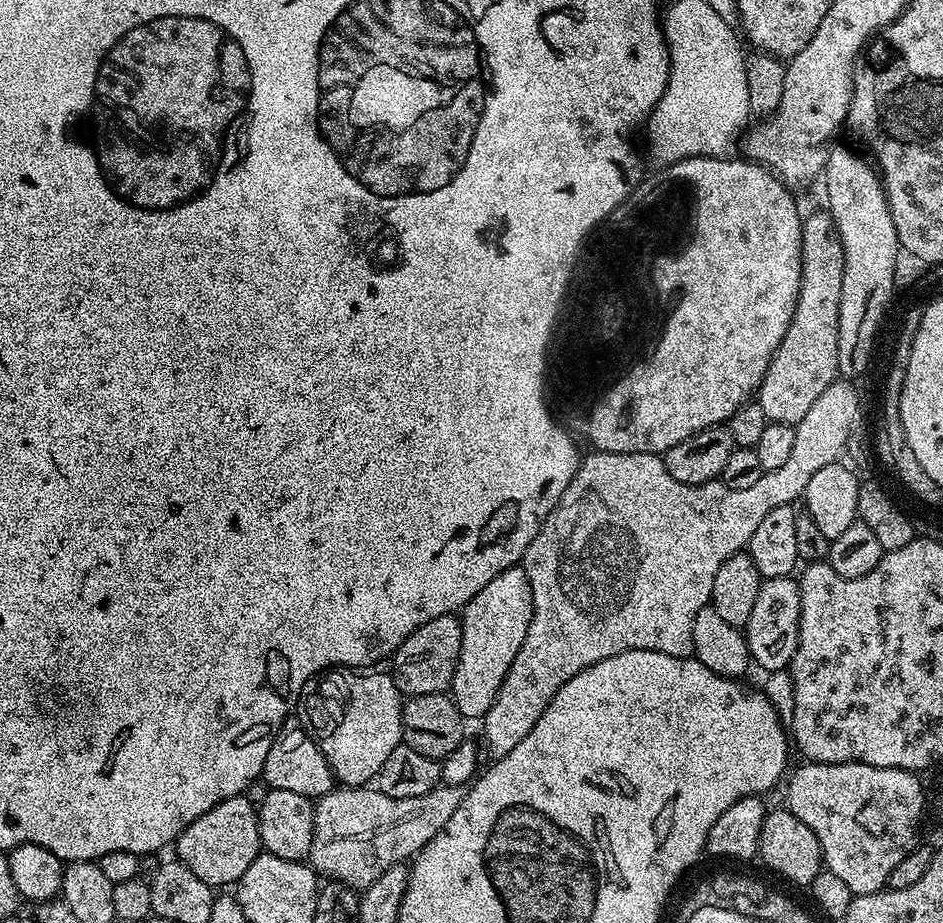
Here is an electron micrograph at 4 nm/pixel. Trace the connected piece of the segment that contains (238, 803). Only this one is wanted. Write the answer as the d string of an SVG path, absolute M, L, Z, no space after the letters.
M234 794L218 806L206 810L194 822L185 824L174 841L175 855L181 864L186 865L202 882L211 884L213 889L220 890L223 884L235 885L246 874L250 862L259 856L262 849L258 834L258 808L248 801L244 794Z

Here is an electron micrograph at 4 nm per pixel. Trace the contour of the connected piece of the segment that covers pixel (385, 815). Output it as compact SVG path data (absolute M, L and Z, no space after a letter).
M372 786L333 787L315 801L314 838L307 859L329 881L357 890L368 888L386 870L421 852L443 830L464 794L463 787L441 786L430 794L418 794L418 798L390 798Z

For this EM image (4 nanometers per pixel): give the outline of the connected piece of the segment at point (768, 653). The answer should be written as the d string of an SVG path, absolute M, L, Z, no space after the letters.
M779 576L769 580L761 579L758 599L754 602L750 618L742 629L748 643L751 663L765 668L765 673L787 669L798 646L800 629L800 585L792 576Z

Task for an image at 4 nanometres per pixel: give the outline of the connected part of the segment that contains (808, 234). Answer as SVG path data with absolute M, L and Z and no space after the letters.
M827 211L803 217L802 278L790 326L772 356L760 383L758 403L774 424L795 425L806 418L810 406L838 376L838 302L842 294L844 251L836 224Z

